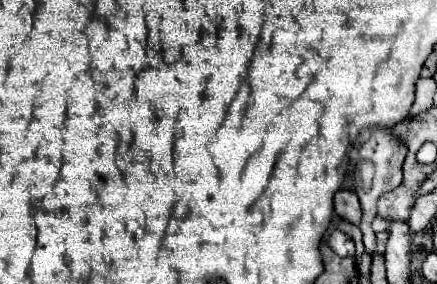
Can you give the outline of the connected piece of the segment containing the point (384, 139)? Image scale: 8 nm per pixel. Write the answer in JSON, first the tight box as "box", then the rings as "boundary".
{"box":[355,127,407,255],"boundary":[[[375,127],[371,131],[371,137],[359,147],[359,161],[355,163],[355,193],[361,199],[363,207],[363,217],[359,223],[359,229],[363,231],[363,243],[365,251],[373,255],[375,251],[375,233],[371,229],[371,221],[375,219],[375,209],[377,209],[377,199],[381,193],[393,191],[399,187],[403,179],[403,161],[407,155],[407,145],[401,137],[393,135],[391,129],[385,127]]]}

